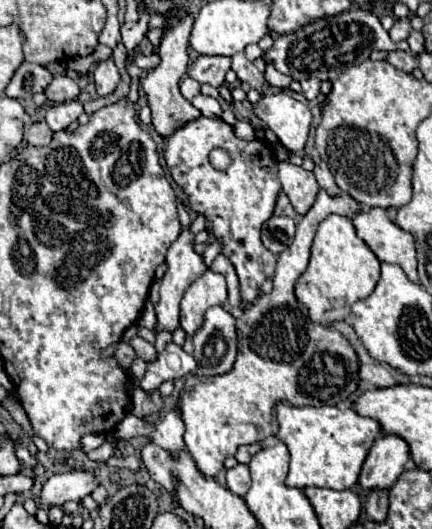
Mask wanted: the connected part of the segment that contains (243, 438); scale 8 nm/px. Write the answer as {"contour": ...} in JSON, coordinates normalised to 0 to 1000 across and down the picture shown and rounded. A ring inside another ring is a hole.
{"contour":[[[741,355],[731,382],[722,393],[690,416],[690,435],[676,465],[657,473],[644,484],[644,507],[634,518],[634,548],[625,556],[602,556],[593,571],[560,590],[560,597],[546,605],[551,624],[551,673],[542,684],[542,696],[514,711],[468,711],[449,715],[449,707],[435,707],[426,718],[421,749],[417,749],[417,783],[426,798],[426,839],[449,866],[458,888],[472,900],[500,900],[519,885],[519,870],[528,862],[542,862],[556,839],[588,839],[606,836],[620,824],[634,824],[644,817],[639,764],[667,760],[676,767],[755,767],[755,764],[782,764],[787,756],[801,756],[815,741],[829,733],[829,673],[806,650],[806,643],[769,624],[750,620],[741,612],[727,616],[727,609],[713,601],[708,586],[694,586],[694,575],[681,560],[681,533],[690,522],[708,510],[713,488],[718,488],[718,461],[731,442],[736,423],[759,405],[787,405],[787,408],[815,408],[833,401],[833,386],[810,367],[787,371],[759,371],[750,355]],[[750,669],[764,669],[782,681],[787,699],[778,703],[769,692],[759,692],[769,677],[750,677]]]}

